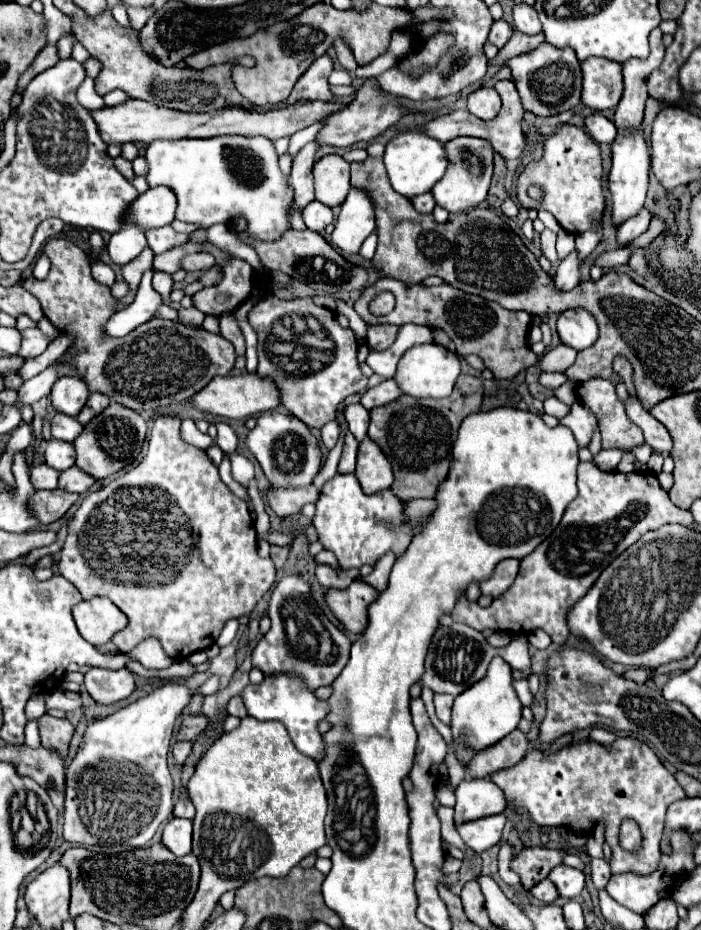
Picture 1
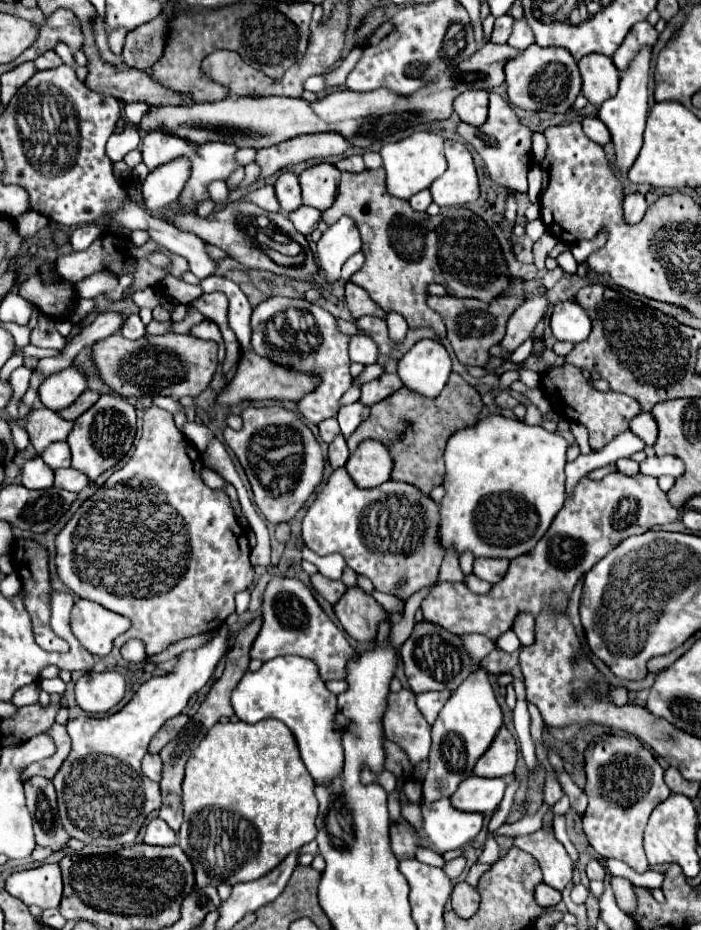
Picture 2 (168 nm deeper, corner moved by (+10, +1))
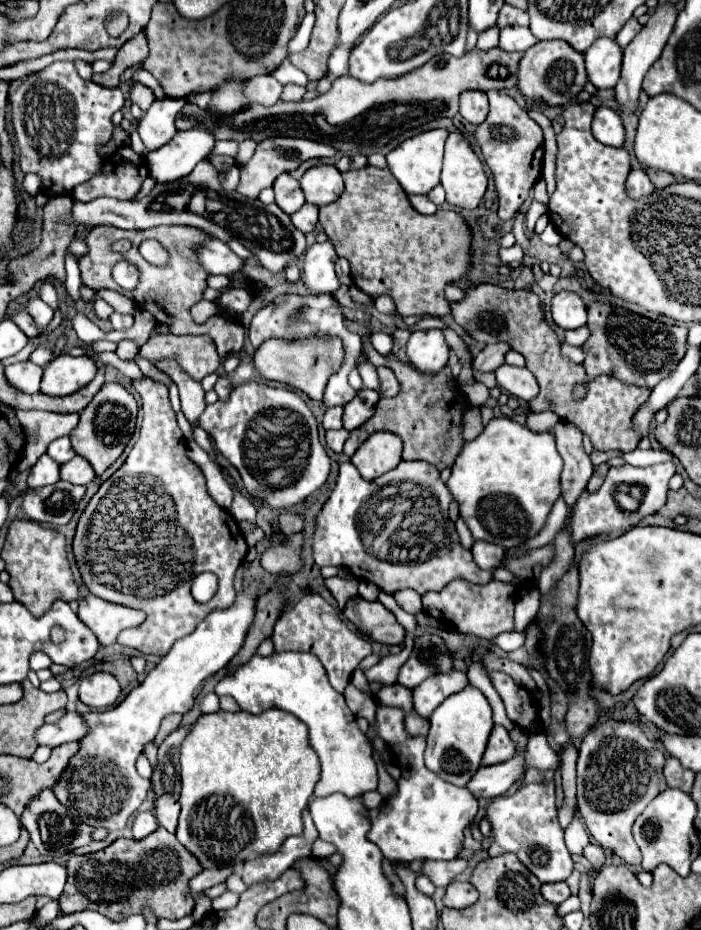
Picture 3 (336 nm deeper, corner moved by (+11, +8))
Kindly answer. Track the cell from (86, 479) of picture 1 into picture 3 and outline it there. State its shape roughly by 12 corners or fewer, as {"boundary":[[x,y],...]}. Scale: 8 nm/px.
{"boundary":[[83,456],[61,466],[61,480],[87,486],[95,470]]}

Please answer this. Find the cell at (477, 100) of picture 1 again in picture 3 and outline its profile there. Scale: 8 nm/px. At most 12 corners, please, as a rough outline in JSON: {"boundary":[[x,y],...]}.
{"boundary":[[479,90],[461,94],[461,116],[471,124],[487,118],[487,94]]}

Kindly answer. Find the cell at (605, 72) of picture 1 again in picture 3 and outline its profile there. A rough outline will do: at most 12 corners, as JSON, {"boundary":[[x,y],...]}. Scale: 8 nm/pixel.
{"boundary":[[599,38],[585,52],[589,82],[615,88],[623,50]]}

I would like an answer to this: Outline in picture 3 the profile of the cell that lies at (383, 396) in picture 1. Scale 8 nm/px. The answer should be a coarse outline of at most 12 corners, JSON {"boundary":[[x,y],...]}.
{"boundary":[[379,366],[381,396],[397,396],[399,382],[393,370]]}

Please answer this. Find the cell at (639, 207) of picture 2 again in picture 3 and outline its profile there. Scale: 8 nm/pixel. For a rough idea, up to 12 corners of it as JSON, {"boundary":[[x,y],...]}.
{"boundary":[[633,166],[625,188],[631,198],[649,196],[653,182],[641,166]]}

